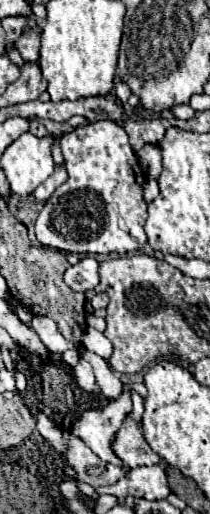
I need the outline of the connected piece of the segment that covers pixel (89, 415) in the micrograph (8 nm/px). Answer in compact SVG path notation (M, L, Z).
M124 389L118 399L110 399L104 409L90 409L84 411L74 423L72 433L82 439L98 457L108 457L110 463L120 463L116 455L112 455L112 435L120 429L126 415L132 411L130 389Z

